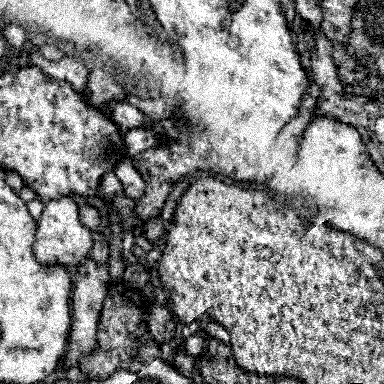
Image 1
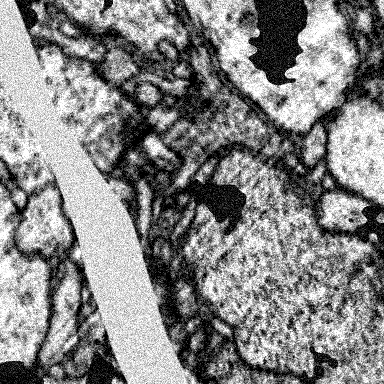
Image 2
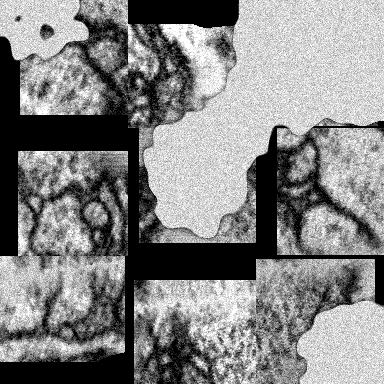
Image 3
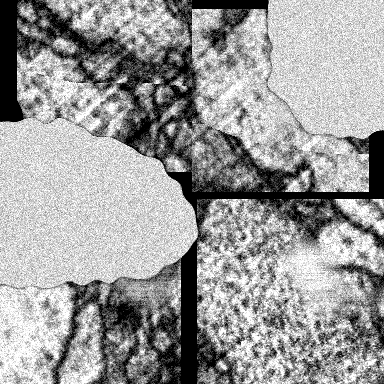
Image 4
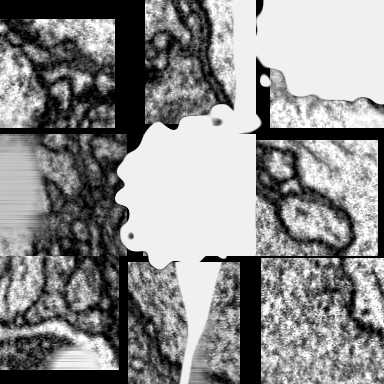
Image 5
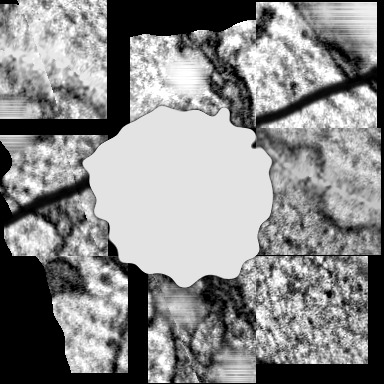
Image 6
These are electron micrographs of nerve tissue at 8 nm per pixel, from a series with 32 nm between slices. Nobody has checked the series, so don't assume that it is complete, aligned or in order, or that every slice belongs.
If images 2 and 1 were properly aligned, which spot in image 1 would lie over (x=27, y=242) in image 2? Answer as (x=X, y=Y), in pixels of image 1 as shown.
(x=44, y=249)

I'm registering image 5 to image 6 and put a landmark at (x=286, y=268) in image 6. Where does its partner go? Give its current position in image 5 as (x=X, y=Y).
(x=229, y=276)

